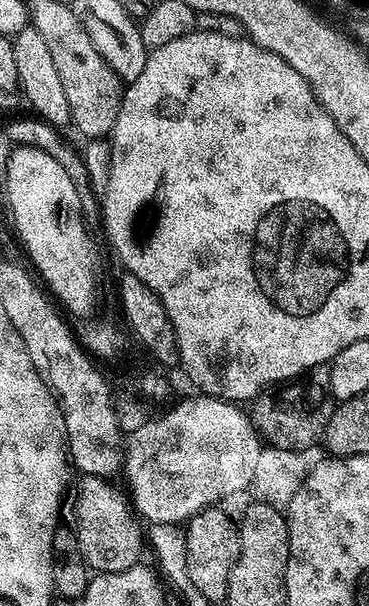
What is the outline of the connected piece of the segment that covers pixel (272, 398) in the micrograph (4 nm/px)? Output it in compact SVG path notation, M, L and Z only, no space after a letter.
M317 365L300 379L258 393L251 402L251 420L254 429L272 448L300 446L305 449L322 440L334 408L331 371L328 365Z

